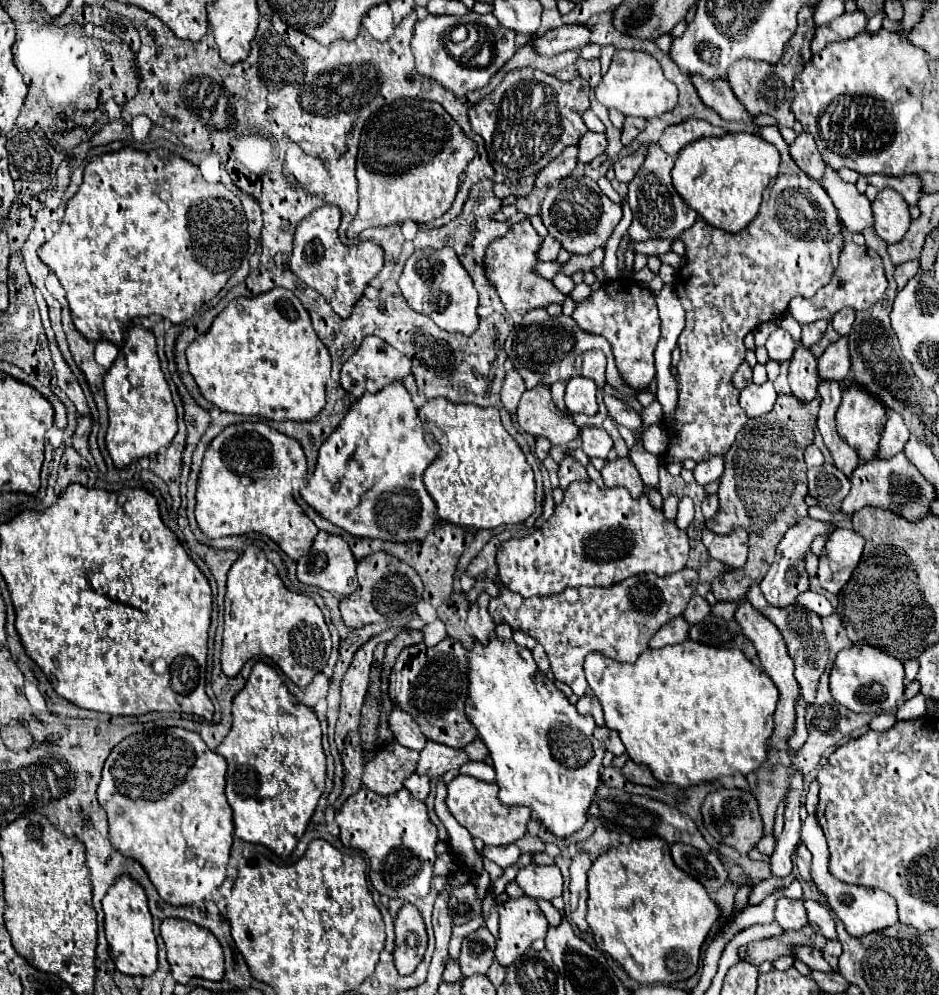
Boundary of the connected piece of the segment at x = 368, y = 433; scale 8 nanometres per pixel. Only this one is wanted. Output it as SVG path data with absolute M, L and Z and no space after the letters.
M392 382L376 394L364 394L350 406L342 424L320 448L314 476L304 488L300 488L300 494L322 518L358 538L396 542L420 540L436 522L436 506L422 484L422 474L434 462L438 452L440 446L418 418L418 408L414 406L408 390L402 382Z

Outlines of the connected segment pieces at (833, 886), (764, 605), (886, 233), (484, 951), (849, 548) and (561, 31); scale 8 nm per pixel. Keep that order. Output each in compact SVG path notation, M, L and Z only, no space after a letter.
M808 816L802 822L800 838L806 844L806 848L812 852L812 878L818 884L818 888L824 892L824 896L828 898L830 908L844 922L848 934L860 938L864 934L870 934L870 932L888 928L888 926L892 926L892 924L898 922L896 900L890 894L884 894L884 890L876 890L876 888L864 888L864 886L844 884L838 878L832 878L832 874L828 874L828 846L826 846L824 832L820 830L820 824L816 822L814 816Z
M752 586L746 600L758 610L762 612L770 622L774 622L778 626L778 630L782 632L786 644L788 644L788 652L796 664L796 680L800 684L800 692L802 692L802 698L806 704L812 704L814 702L814 696L816 696L816 688L818 688L818 678L822 676L826 664L828 664L828 642L824 638L824 632L822 632L822 622L820 622L820 616L816 612L810 612L808 608L800 606L800 604L792 604L792 606L786 606L786 608L776 608L776 606L768 606L768 602L764 602L764 596L760 594L760 588L758 586Z
M882 188L878 196L872 202L872 212L874 212L874 222L876 222L876 234L886 240L888 244L900 242L910 226L910 212L908 204L896 190L892 188Z
M486 926L466 936L462 942L462 952L460 952L462 974L464 976L486 974L490 964L494 962L494 948L496 948L496 938L490 934Z
M836 528L826 542L826 550L820 556L818 578L824 590L838 594L850 580L854 568L860 562L864 550L864 538L852 528Z
M566 24L534 36L532 46L542 56L556 56L566 50L580 50L590 44L590 28L586 24Z

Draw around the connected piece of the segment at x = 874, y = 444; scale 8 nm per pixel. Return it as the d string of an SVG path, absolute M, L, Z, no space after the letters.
M854 384L844 390L842 404L836 412L836 428L838 428L840 438L844 438L844 442L848 442L848 446L856 448L862 462L876 458L876 450L878 450L878 444L880 444L884 424L886 424L884 408L872 394L868 394L864 388L854 386Z

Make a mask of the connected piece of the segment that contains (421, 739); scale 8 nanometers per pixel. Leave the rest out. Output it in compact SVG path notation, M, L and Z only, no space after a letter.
M394 708L392 714L390 714L390 718L388 718L388 722L390 722L390 728L394 732L394 738L402 746L418 750L418 752L424 748L426 736L422 734L420 726L416 726L416 720L408 712L404 712L400 708Z

